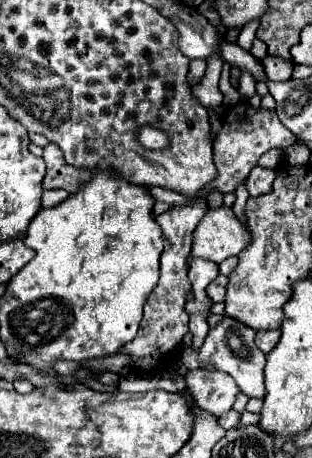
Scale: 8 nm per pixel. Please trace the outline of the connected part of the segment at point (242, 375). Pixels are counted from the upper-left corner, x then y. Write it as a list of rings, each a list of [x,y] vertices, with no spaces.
[[[229,316],[223,318],[223,322],[209,330],[205,344],[198,351],[188,347],[182,352],[181,361],[192,370],[201,367],[201,364],[213,364],[217,370],[227,372],[235,378],[239,390],[247,394],[249,398],[265,398],[265,386],[263,386],[263,370],[265,370],[265,354],[255,346],[253,342],[255,332],[237,320],[231,320]]]

